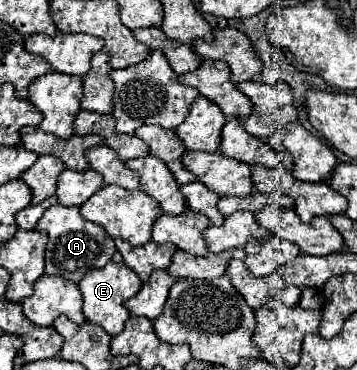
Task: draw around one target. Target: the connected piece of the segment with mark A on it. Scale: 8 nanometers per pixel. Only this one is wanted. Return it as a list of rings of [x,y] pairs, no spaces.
[[[55,204],[55,206],[47,208],[35,228],[47,232],[47,236],[49,236],[47,250],[45,250],[45,274],[63,276],[67,280],[79,282],[79,280],[83,280],[83,276],[87,272],[91,272],[95,268],[103,268],[111,260],[111,256],[117,252],[115,244],[107,236],[107,232],[99,224],[85,220],[81,216],[79,208],[75,208],[75,206],[65,208],[61,204]]]

